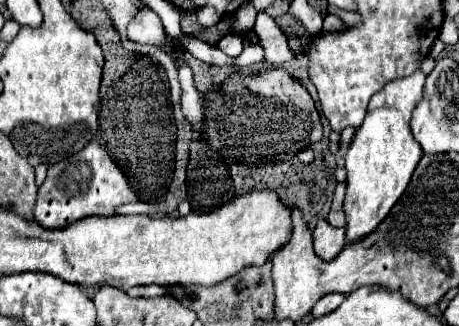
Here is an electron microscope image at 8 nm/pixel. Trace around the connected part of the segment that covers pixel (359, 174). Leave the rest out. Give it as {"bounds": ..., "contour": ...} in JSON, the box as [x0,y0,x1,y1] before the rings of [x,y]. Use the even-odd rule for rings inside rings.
{"bounds":[344,71,426,243],"contour":[[[416,71],[402,79],[394,79],[370,99],[366,119],[356,131],[346,153],[348,179],[344,213],[348,243],[356,243],[368,237],[386,219],[388,211],[396,205],[410,183],[410,177],[422,157],[422,147],[410,131],[410,117],[414,107],[422,99],[424,79],[426,75],[422,71]]]}

